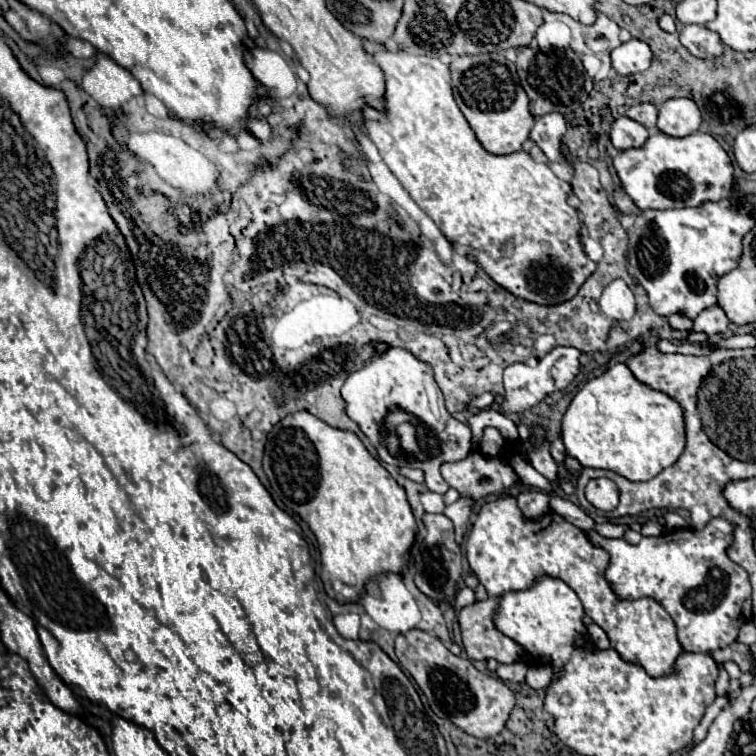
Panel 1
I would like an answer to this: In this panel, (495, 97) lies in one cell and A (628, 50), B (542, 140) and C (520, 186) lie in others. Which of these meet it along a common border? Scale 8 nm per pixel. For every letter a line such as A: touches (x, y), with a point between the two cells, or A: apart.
A: apart
B: touches (532, 127)
C: touches (468, 121)

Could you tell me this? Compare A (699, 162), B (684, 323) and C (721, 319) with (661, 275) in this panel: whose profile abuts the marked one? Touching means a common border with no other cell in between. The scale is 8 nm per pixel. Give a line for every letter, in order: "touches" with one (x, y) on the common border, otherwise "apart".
A: touches (686, 206)
B: touches (681, 313)
C: touches (704, 309)

